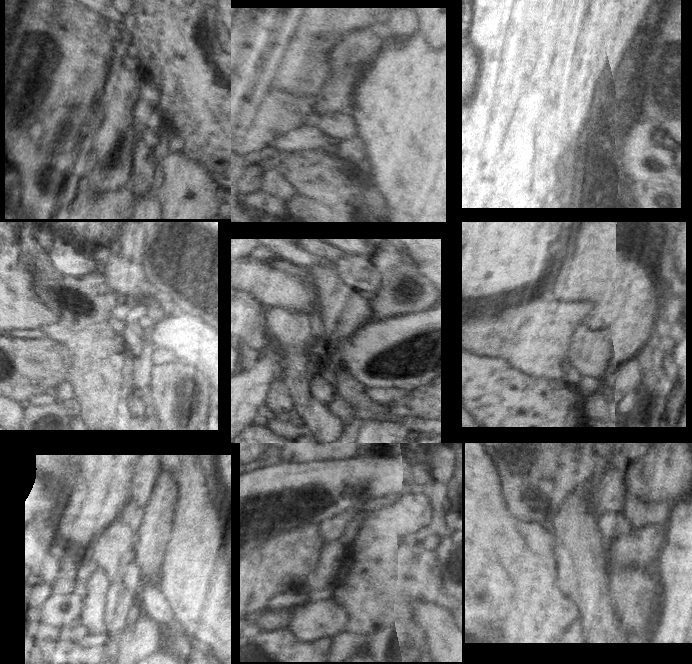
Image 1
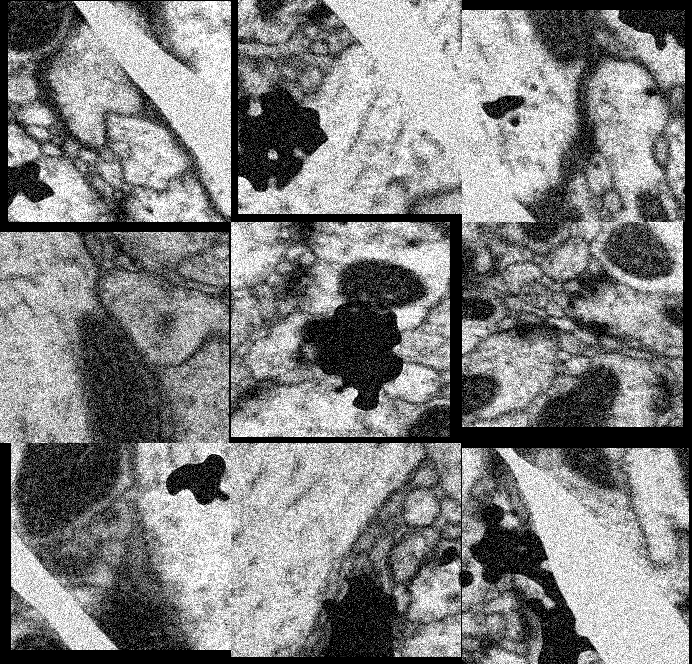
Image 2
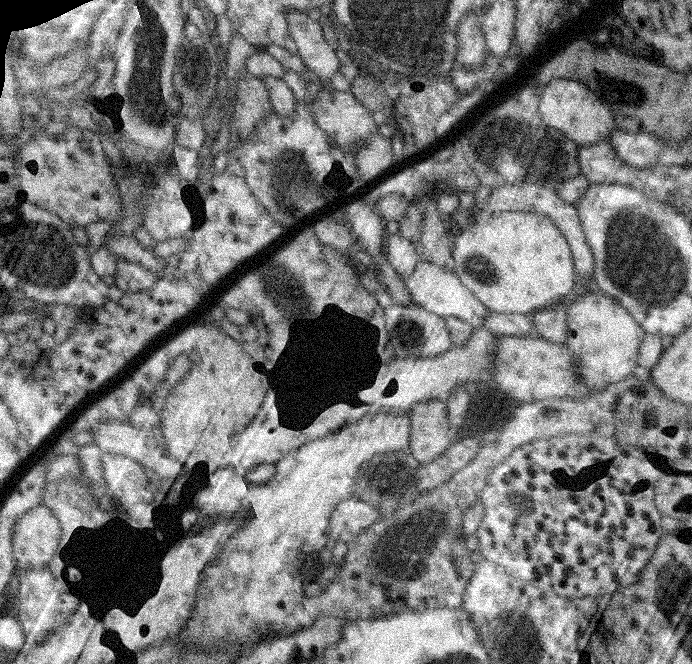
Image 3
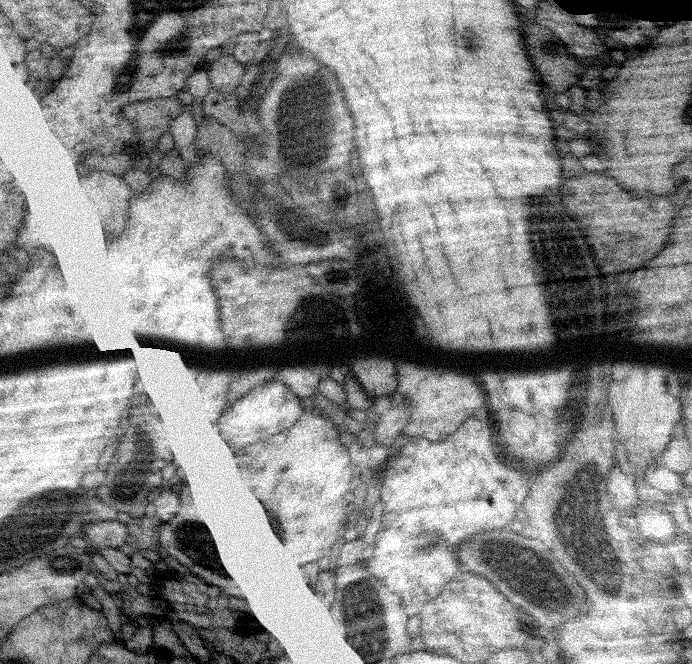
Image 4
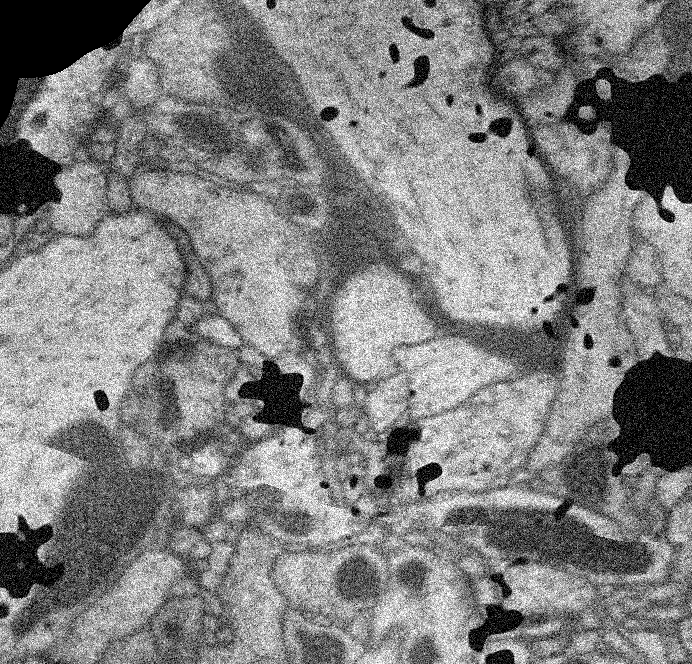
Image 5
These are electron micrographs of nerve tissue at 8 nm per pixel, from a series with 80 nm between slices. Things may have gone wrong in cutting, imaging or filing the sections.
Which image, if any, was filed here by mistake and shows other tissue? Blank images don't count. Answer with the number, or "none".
3

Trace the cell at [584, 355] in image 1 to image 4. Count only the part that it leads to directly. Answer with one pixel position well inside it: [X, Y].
[388, 427]

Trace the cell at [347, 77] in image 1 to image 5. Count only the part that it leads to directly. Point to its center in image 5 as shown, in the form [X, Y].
[199, 286]

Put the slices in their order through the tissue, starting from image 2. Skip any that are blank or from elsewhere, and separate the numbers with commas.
2, 4, 5, 1

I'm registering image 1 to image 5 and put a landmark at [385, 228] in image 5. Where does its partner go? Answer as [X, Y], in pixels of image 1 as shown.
[582, 179]

